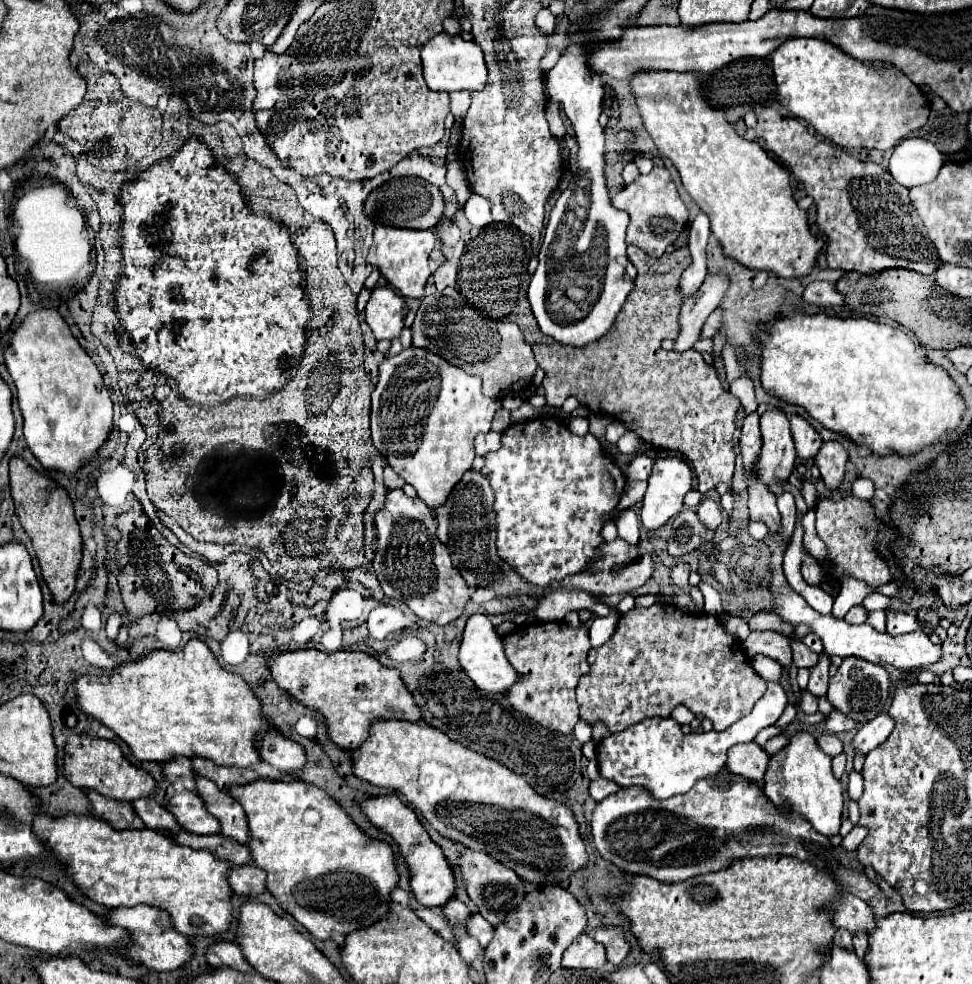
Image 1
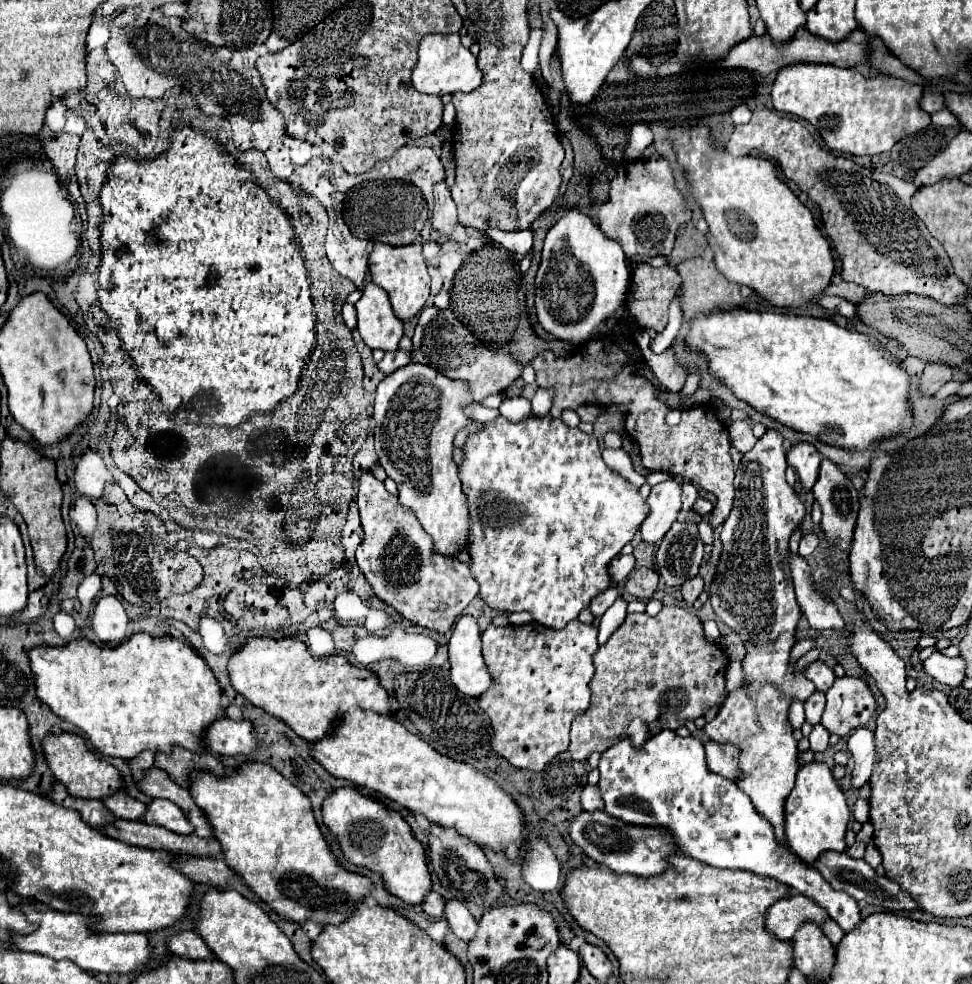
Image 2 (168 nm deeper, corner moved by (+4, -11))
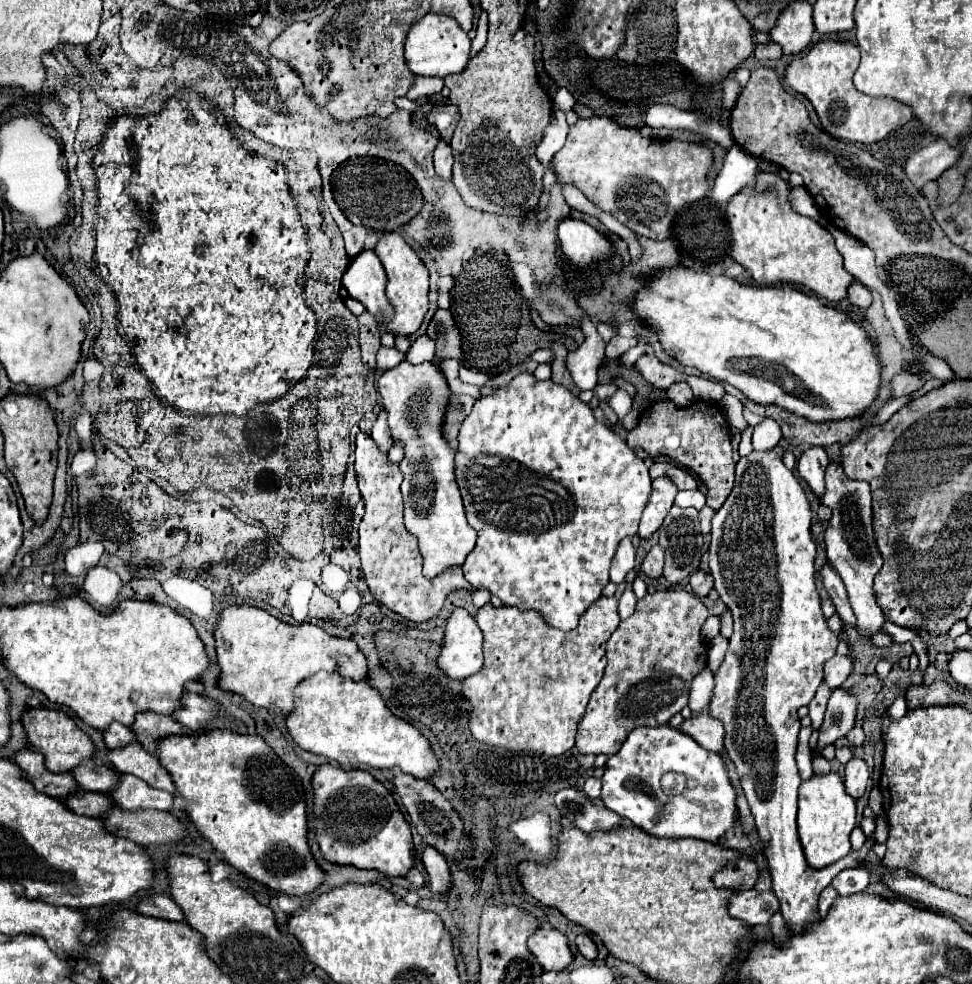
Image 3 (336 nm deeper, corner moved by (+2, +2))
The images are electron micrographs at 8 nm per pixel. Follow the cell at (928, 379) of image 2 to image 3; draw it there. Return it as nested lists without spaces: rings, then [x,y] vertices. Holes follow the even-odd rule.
[[[904,371],[900,375],[894,375],[892,381],[890,381],[890,399],[902,397],[902,395],[910,395],[910,393],[918,391],[922,385],[924,385],[924,379],[916,377],[912,373]]]

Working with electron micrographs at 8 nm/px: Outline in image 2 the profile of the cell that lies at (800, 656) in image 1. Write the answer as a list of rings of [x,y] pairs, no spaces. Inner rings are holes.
[[[822,660],[810,662],[810,664],[806,666],[804,674],[806,674],[808,680],[812,680],[812,682],[816,684],[816,688],[818,688],[820,692],[826,692],[826,690],[834,684],[834,680],[836,680],[834,672],[832,672],[832,670],[822,662]]]

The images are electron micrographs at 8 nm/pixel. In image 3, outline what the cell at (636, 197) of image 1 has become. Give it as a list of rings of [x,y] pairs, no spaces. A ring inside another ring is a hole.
[[[592,115],[588,119],[578,119],[570,127],[566,145],[554,155],[554,171],[560,185],[574,185],[594,205],[616,217],[634,233],[644,235],[648,239],[664,241],[670,237],[674,215],[686,203],[694,203],[708,193],[708,173],[712,161],[712,149],[708,149],[706,145],[678,139],[663,141],[644,137],[640,131],[620,125],[608,115]]]

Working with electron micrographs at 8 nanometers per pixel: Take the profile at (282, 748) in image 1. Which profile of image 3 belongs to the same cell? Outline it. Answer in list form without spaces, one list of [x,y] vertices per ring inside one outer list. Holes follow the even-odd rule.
[[[186,693],[182,699],[182,709],[174,713],[174,719],[190,731],[200,731],[214,719],[214,711],[218,705],[212,699],[200,697],[198,693]]]

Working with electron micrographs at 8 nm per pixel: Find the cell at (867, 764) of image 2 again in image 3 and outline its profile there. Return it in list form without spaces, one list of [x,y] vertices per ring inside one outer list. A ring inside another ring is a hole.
[[[850,761],[846,765],[846,775],[844,775],[844,787],[846,787],[846,793],[854,799],[860,799],[866,791],[866,785],[868,785],[868,777],[870,777],[870,771],[866,767],[864,761]]]

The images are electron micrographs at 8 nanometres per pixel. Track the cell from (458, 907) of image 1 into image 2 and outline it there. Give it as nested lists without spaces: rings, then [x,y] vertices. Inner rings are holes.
[[[430,892],[424,898],[422,908],[430,918],[444,918],[444,898],[438,892]]]

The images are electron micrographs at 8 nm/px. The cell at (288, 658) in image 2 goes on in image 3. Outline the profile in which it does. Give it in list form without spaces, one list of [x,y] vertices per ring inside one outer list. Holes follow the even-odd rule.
[[[250,605],[226,607],[214,625],[214,639],[220,667],[218,687],[242,695],[256,707],[276,705],[288,713],[294,703],[294,687],[316,671],[338,671],[346,679],[368,681],[366,657],[354,641],[332,637],[310,623],[288,625]]]

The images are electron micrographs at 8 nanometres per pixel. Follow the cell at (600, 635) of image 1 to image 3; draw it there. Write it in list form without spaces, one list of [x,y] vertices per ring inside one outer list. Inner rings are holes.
[[[626,587],[624,595],[620,597],[620,605],[618,605],[620,619],[628,619],[628,617],[634,613],[634,607],[636,607],[636,597],[634,597],[632,589],[630,589],[630,587]]]

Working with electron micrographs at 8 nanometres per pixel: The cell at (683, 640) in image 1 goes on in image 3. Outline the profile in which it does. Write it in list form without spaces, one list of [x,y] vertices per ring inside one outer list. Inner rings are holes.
[[[682,589],[676,591],[656,591],[648,593],[644,599],[636,603],[636,611],[618,625],[618,629],[608,639],[608,665],[600,685],[594,689],[588,711],[578,725],[576,733],[576,749],[584,755],[614,755],[628,733],[640,725],[666,725],[668,719],[680,713],[688,703],[688,691],[694,675],[706,667],[708,645],[700,639],[700,627],[708,617],[708,609],[704,603]]]

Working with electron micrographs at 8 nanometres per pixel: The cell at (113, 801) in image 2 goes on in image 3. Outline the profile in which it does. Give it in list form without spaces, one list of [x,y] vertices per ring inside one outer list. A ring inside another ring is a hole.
[[[94,759],[82,761],[78,769],[72,769],[72,775],[86,791],[108,793],[116,785],[116,771],[112,771],[108,765],[96,765]]]

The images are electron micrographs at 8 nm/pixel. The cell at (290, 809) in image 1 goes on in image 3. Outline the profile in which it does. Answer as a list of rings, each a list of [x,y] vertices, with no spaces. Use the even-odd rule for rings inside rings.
[[[224,729],[190,735],[166,735],[158,739],[156,759],[162,767],[166,767],[166,771],[170,771],[178,795],[184,799],[188,819],[228,865],[268,889],[286,895],[312,893],[326,879],[306,841],[306,801],[300,777],[266,745],[260,735],[238,735]]]

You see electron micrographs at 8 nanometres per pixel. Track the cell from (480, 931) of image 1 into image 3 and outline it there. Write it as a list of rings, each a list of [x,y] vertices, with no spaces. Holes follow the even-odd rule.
[[[424,845],[422,863],[426,867],[432,893],[436,893],[436,895],[446,893],[450,889],[450,869],[448,869],[446,859],[432,845]]]

